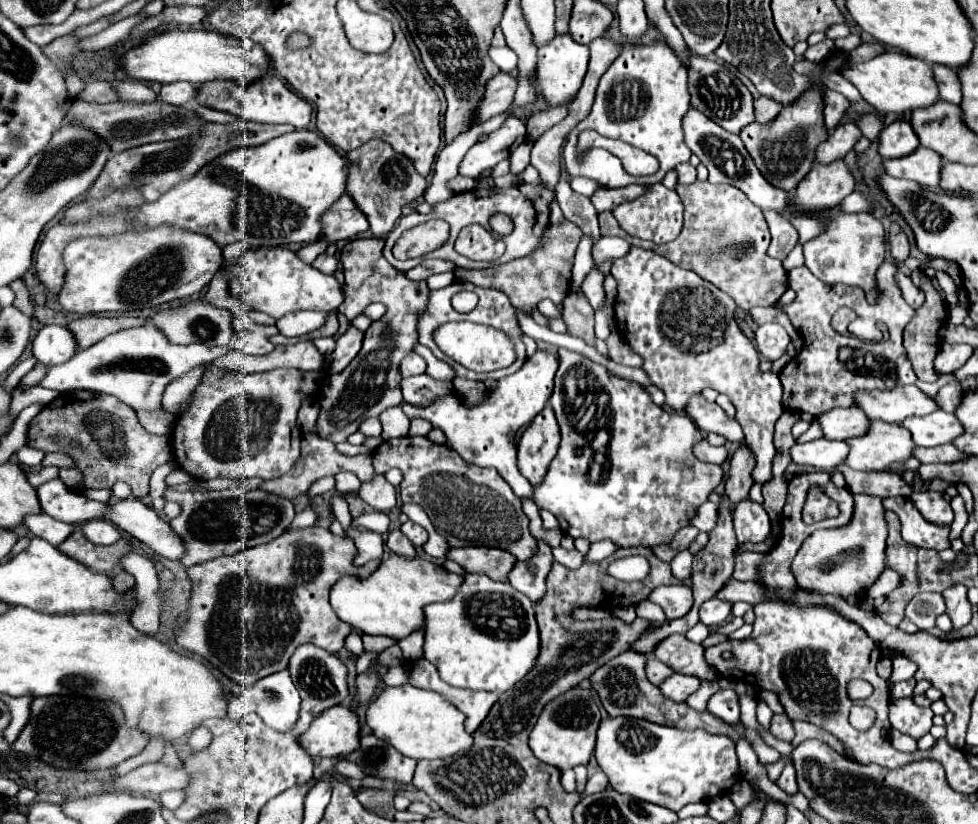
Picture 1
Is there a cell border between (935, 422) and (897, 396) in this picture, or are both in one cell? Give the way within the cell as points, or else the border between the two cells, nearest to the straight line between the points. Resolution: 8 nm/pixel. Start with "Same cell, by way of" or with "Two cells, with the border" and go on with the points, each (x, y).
Two cells, with the border (900, 424), (902, 423), (902, 421), (904, 421), (904, 419), (907, 419), (908, 417), (929, 415), (930, 413), (937, 411), (939, 408)

